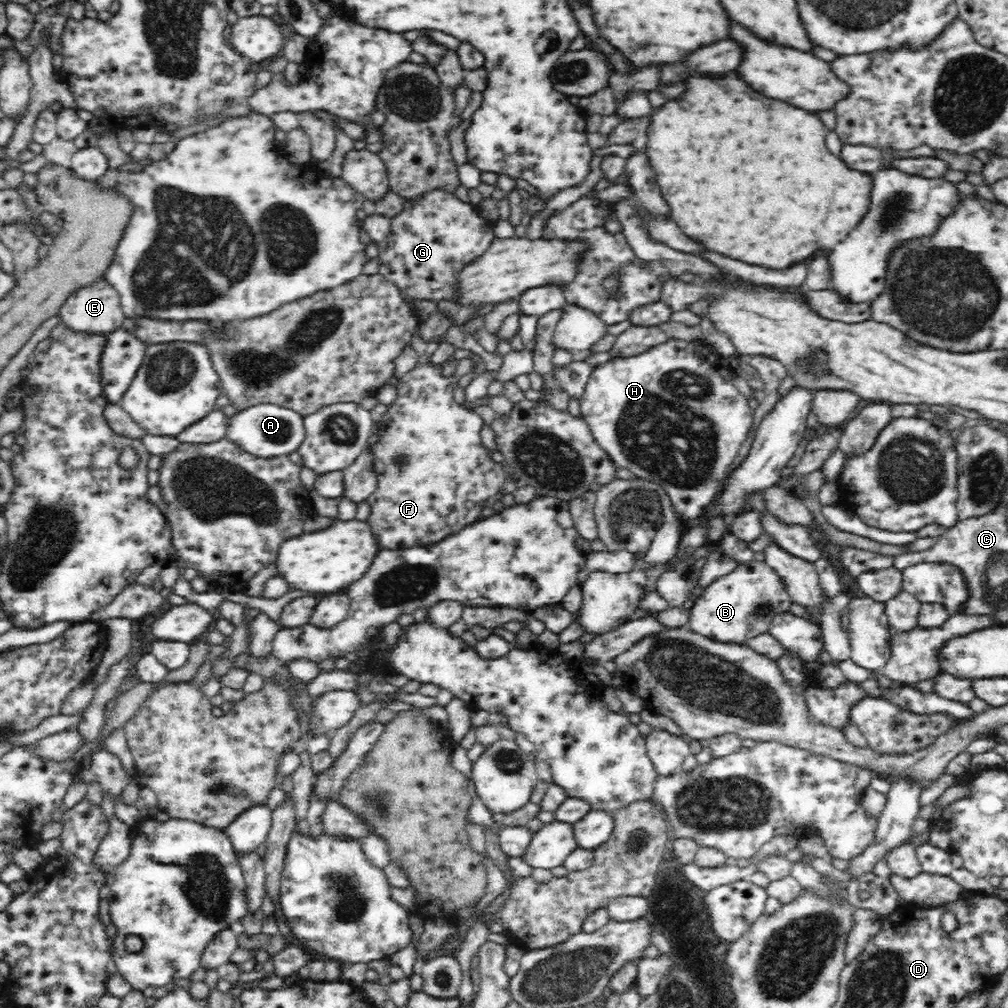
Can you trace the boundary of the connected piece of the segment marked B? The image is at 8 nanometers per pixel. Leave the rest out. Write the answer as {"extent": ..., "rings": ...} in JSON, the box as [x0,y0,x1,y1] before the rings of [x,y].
{"extent":[686,560,791,643],"rings":[[[765,560],[741,562],[732,572],[714,578],[702,588],[688,608],[686,627],[716,642],[748,643],[760,634],[769,633],[772,620],[779,613],[788,612],[791,603],[778,574]]]}

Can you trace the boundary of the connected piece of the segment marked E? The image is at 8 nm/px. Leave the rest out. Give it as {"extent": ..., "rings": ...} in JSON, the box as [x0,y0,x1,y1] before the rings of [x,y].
{"extent":[58,278,124,335],"rings":[[[101,278],[68,295],[58,314],[68,328],[99,335],[120,329],[124,316],[117,292]]]}

